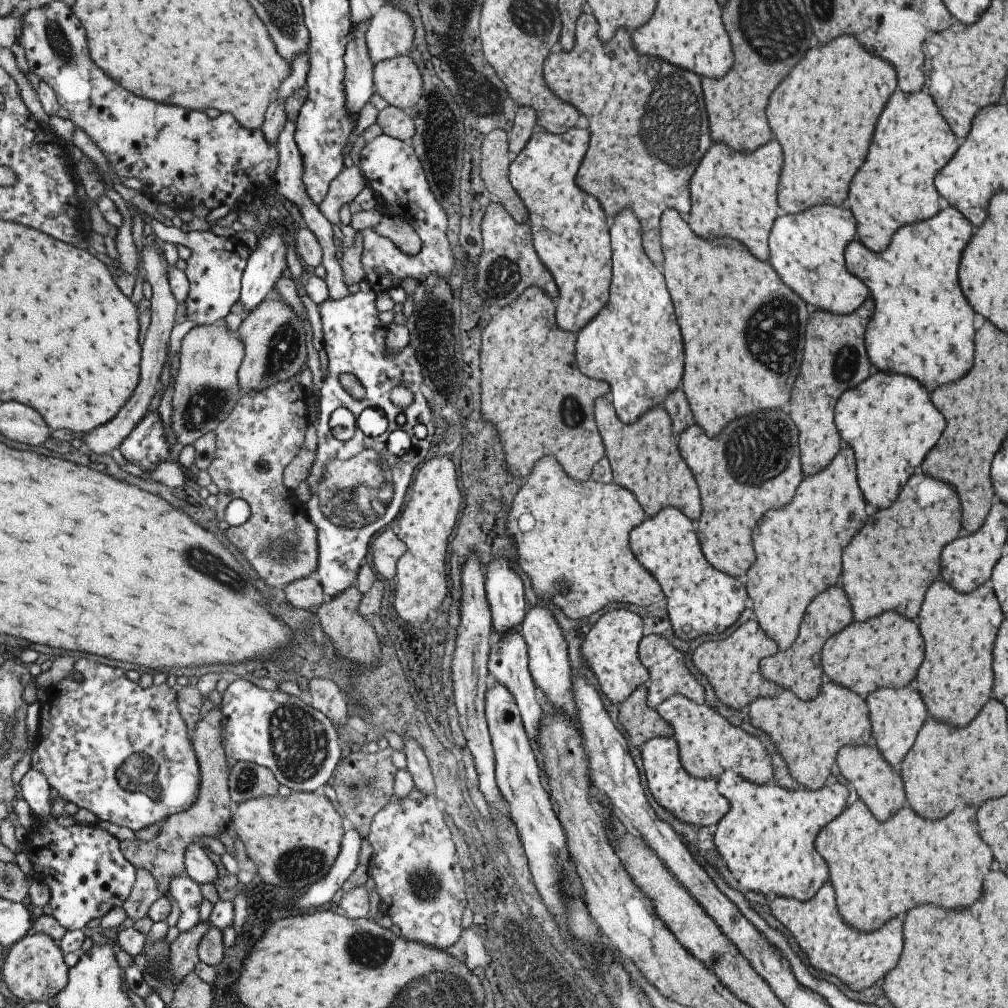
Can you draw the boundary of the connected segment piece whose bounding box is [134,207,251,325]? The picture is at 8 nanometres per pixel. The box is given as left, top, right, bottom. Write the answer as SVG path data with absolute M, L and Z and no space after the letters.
M136 207L134 208L143 222L150 224L152 237L159 243L166 241L190 249L191 253L183 271L188 280L188 293L183 302L185 318L192 320L196 325L208 325L223 320L235 301L238 300L240 278L251 250L237 238L218 237L213 235L210 230L182 232L179 228L173 225L165 226L161 222L141 214Z

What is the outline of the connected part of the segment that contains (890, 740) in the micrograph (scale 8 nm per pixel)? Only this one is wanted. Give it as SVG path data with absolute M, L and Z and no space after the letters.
M881 687L875 692L871 692L871 698L867 698L867 710L869 712L869 722L871 722L871 734L875 740L875 746L883 760L891 768L898 768L899 762L911 748L917 730L923 726L927 712L925 706L919 698L917 692L909 692L909 688L903 690L885 690Z

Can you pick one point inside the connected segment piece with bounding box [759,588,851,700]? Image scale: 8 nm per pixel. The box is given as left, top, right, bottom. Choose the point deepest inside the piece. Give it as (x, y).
(799, 669)

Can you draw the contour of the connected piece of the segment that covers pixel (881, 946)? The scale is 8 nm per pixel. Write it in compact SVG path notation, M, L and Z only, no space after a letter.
M823 884L816 890L815 896L805 902L775 897L770 904L770 911L773 918L787 928L813 968L838 978L852 991L863 991L877 981L881 982L885 973L899 960L901 922L893 918L875 930L875 934L861 934L853 930L842 921L837 912L831 884Z

